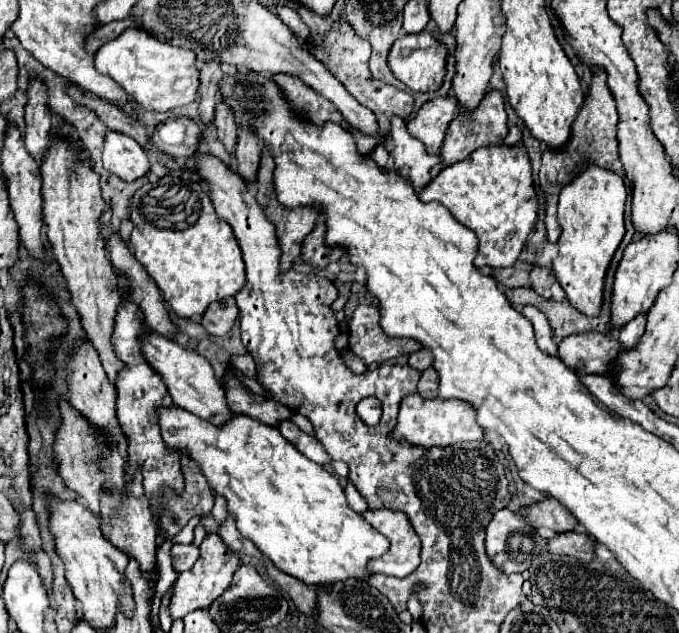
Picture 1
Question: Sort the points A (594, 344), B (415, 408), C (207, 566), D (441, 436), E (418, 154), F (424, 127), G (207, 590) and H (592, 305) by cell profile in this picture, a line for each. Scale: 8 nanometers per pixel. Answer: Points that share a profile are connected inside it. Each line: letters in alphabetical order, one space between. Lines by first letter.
A
B D
C G
E
F
H

